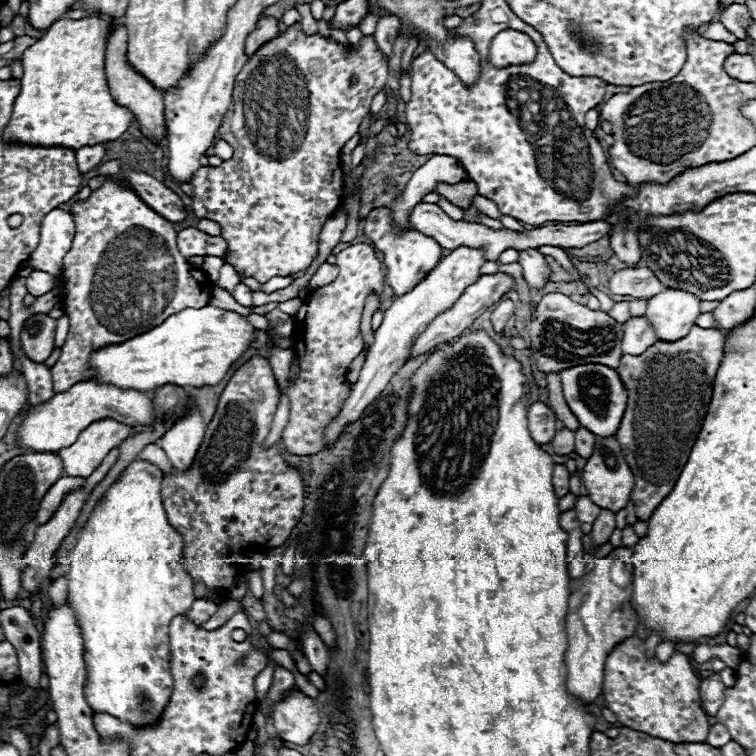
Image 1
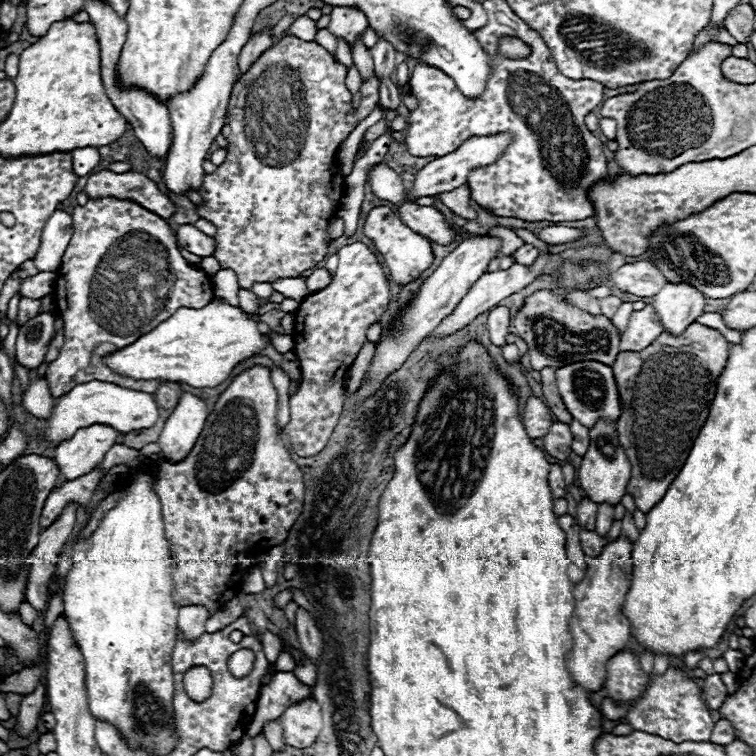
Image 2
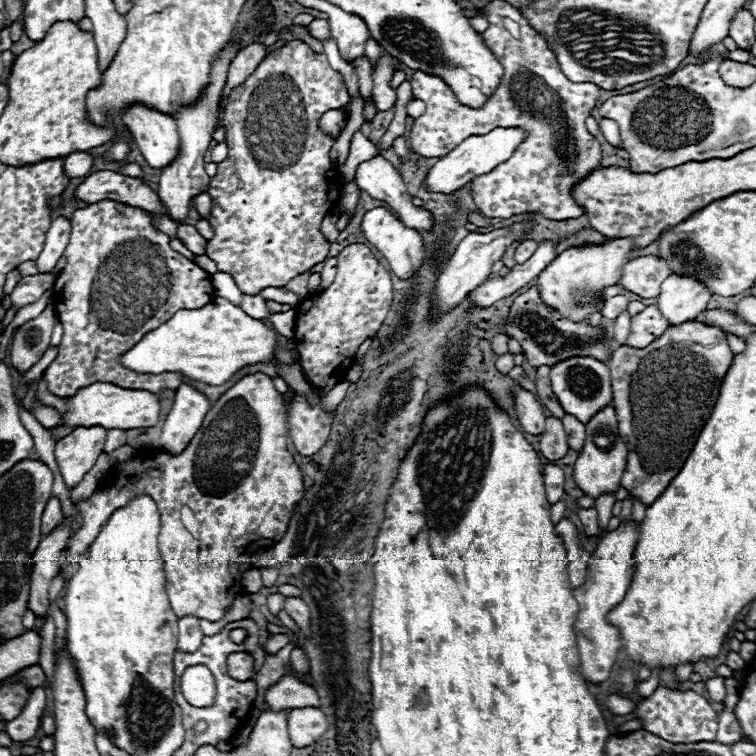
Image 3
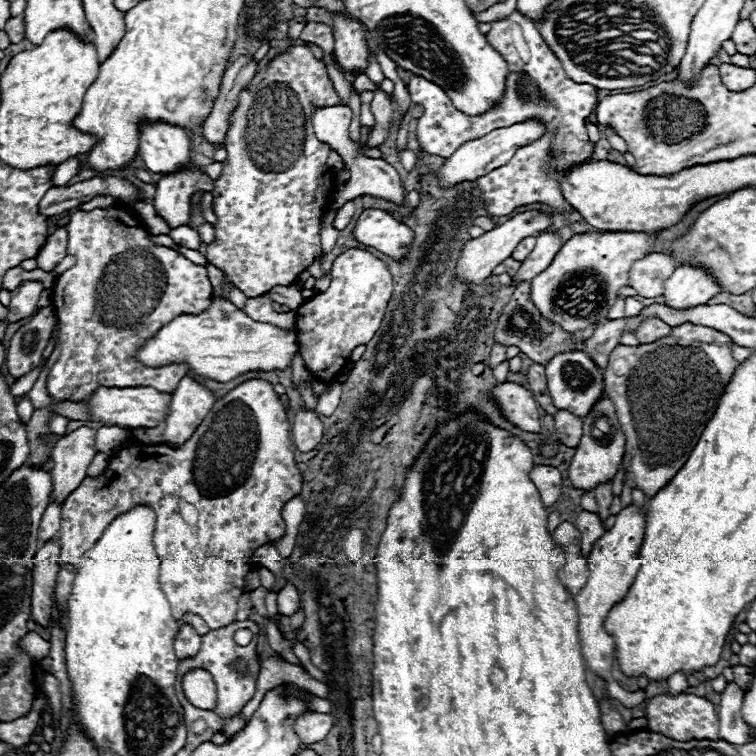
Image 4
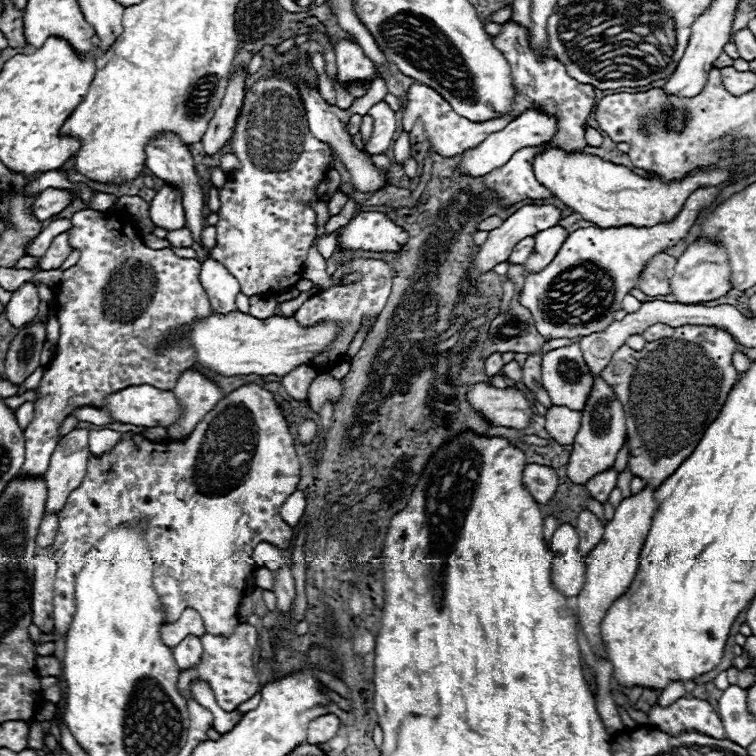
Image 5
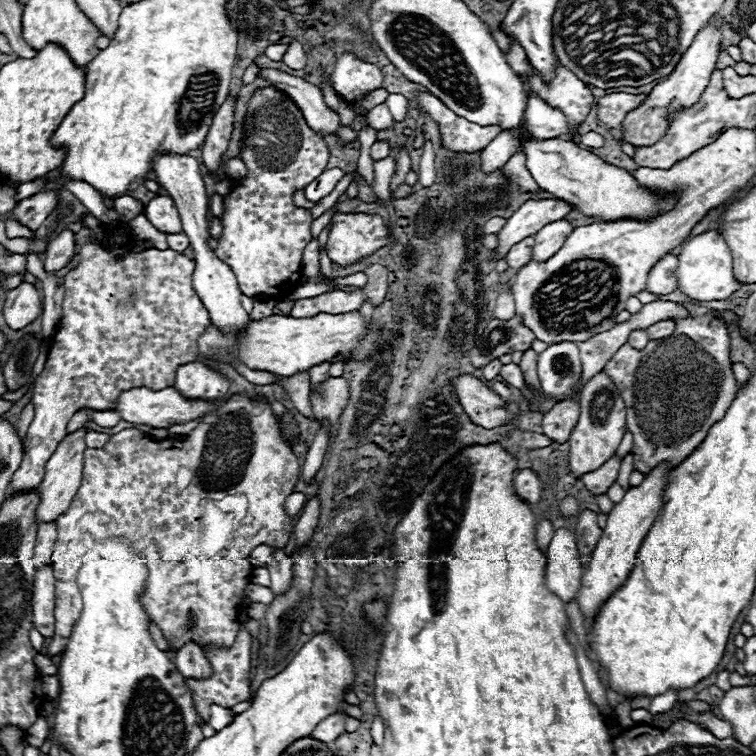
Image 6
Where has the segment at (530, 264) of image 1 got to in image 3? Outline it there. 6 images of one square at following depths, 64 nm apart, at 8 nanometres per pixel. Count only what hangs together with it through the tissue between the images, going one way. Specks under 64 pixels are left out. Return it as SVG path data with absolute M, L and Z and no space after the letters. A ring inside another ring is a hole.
M526 238L526 240L522 240L520 244L518 244L518 248L516 248L516 252L514 252L514 258L516 258L516 262L526 262L532 254L534 254L534 250L536 250L536 240L532 240L532 238Z

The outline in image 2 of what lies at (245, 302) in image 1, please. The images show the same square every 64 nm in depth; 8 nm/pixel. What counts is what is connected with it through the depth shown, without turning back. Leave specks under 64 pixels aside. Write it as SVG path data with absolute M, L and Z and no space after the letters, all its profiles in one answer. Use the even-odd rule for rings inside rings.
M240 290L238 292L238 298L240 298L240 308L244 310L244 312L248 312L248 314L258 314L258 310L260 310L260 304L258 304L258 296L254 294L254 292L250 292L250 290Z

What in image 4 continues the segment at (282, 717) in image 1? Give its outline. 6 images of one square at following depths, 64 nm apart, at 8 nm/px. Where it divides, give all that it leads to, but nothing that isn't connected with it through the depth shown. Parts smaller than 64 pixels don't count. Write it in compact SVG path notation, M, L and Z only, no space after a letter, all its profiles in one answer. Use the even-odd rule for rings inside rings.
M318 712L302 714L296 720L296 732L304 744L314 744L314 742L324 740L328 732L332 730L332 726L334 726L332 716L318 714Z

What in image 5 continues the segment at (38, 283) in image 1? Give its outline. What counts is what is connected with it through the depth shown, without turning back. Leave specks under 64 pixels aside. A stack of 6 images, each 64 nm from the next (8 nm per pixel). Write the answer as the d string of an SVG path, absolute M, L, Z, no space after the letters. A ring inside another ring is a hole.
M24 282L18 290L12 292L10 302L4 306L4 314L14 328L22 328L24 324L32 322L38 316L38 306L40 306L40 298L36 286Z

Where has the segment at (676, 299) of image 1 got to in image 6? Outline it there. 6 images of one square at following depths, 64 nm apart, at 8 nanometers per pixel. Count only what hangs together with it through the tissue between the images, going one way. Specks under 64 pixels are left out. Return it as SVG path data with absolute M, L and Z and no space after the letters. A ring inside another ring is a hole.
M706 230L698 236L694 236L690 242L684 244L678 268L678 288L690 298L690 300L726 300L734 292L742 288L742 284L734 276L732 256L726 246L724 236L718 230Z

